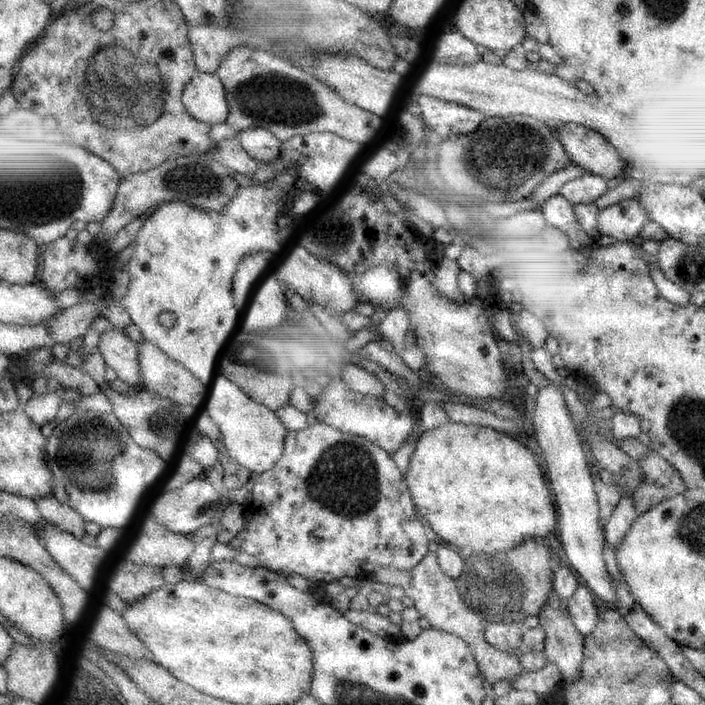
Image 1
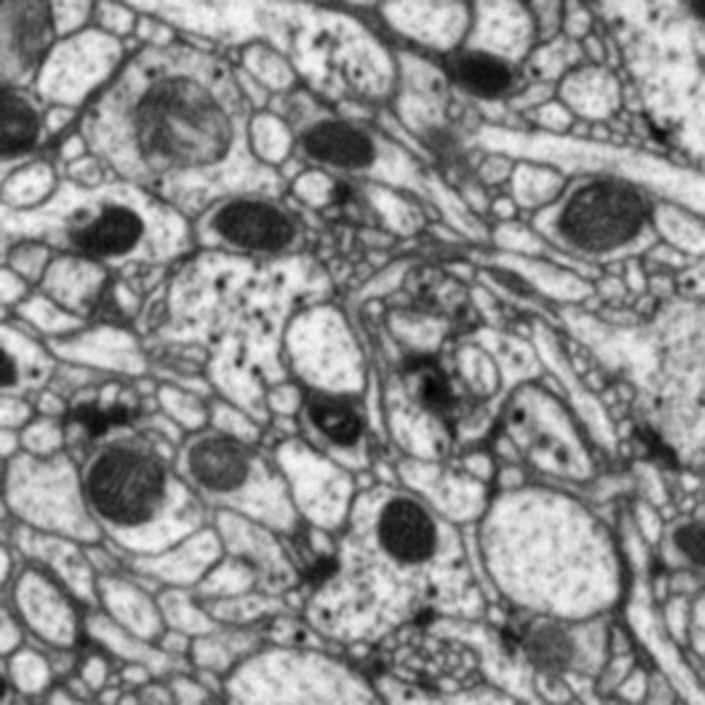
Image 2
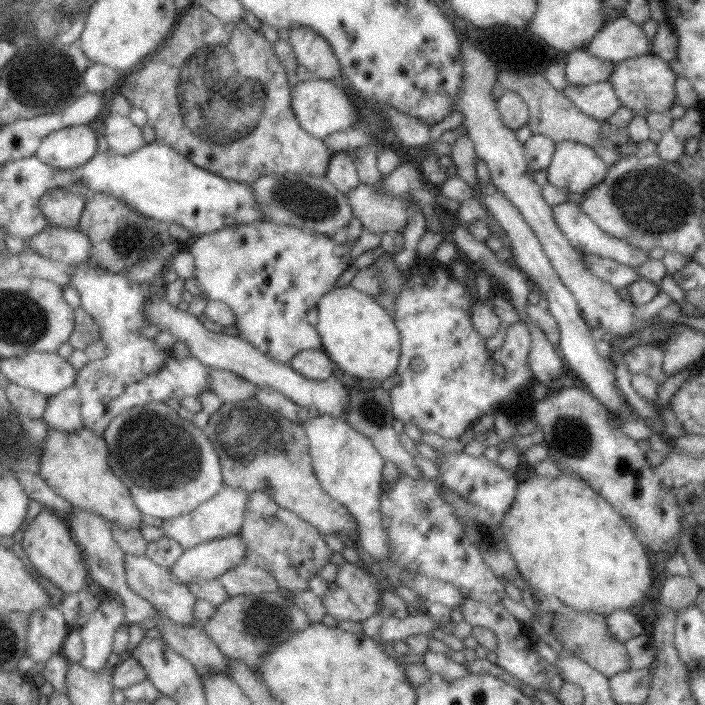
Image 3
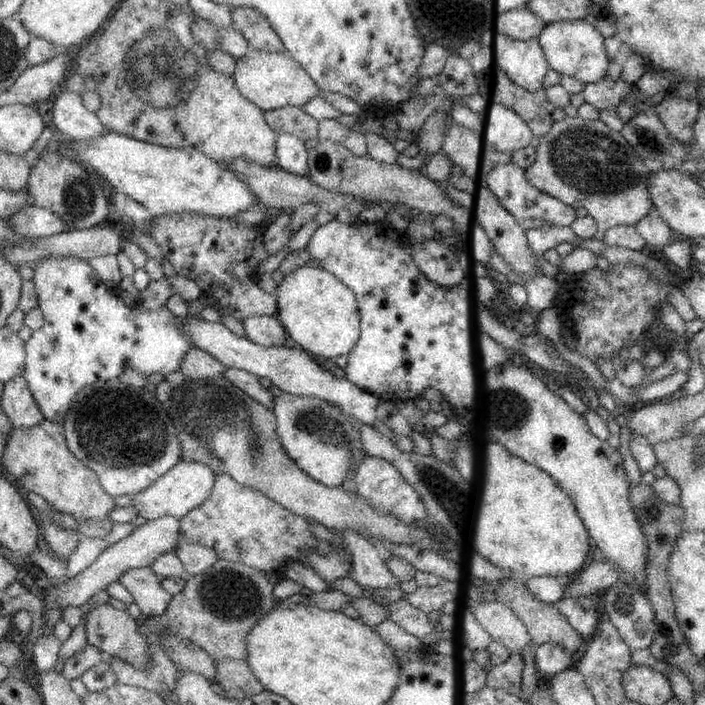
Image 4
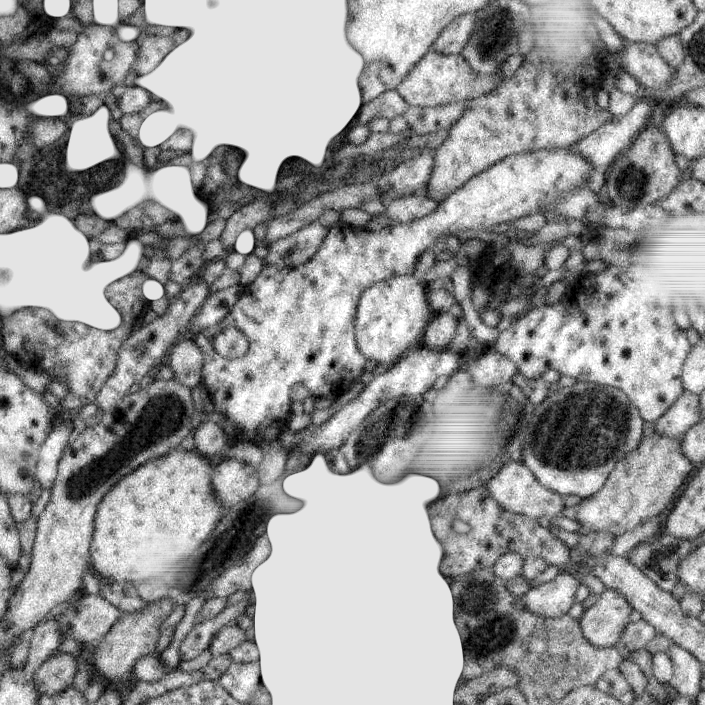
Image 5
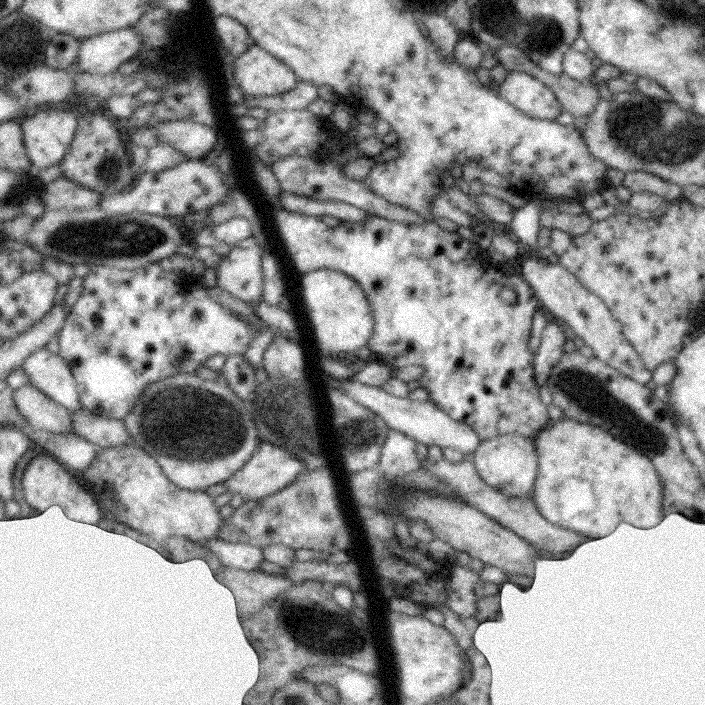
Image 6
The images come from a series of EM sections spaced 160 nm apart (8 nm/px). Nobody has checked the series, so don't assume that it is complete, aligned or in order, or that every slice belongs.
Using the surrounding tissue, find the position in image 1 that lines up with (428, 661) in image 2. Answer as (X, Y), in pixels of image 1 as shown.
(374, 604)

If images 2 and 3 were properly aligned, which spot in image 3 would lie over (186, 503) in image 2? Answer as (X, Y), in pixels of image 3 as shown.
(203, 468)

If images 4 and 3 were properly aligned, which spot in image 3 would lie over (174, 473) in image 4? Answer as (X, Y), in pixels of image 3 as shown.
(222, 500)

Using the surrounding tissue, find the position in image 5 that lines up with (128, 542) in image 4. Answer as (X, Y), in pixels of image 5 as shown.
(582, 542)

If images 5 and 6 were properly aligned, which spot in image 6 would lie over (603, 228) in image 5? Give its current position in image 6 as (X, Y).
(148, 221)

